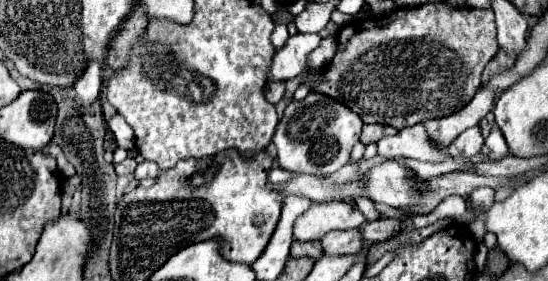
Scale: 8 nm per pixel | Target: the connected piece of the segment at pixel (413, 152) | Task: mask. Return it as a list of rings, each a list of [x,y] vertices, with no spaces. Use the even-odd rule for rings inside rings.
[[[422,123],[406,127],[392,137],[382,137],[378,141],[378,153],[382,157],[408,157],[428,163],[440,163],[448,157],[446,149],[440,149],[434,141],[428,139],[426,127]]]

